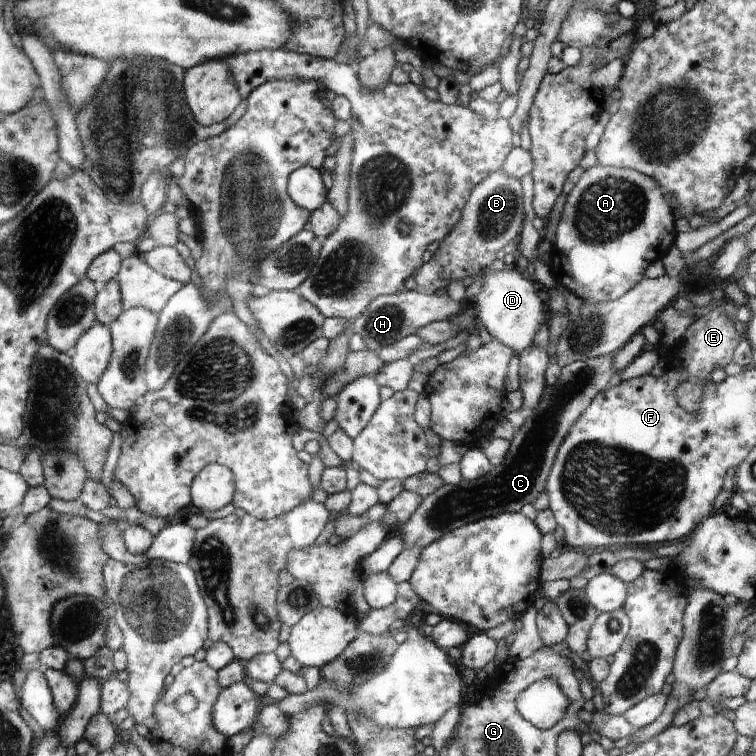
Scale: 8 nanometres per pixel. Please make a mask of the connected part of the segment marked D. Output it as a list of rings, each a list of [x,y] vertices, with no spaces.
[[[516,266],[506,267],[504,270],[492,271],[484,278],[482,290],[470,302],[476,309],[476,318],[486,327],[486,330],[497,342],[503,343],[518,354],[531,346],[536,330],[540,328],[544,319],[544,304],[536,294],[534,286],[518,276]]]

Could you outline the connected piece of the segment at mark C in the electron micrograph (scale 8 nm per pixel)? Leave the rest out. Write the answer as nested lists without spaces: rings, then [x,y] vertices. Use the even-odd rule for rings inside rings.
[[[610,355],[593,357],[562,367],[560,377],[551,385],[544,386],[537,406],[526,417],[524,425],[516,430],[502,463],[483,478],[463,479],[458,485],[444,484],[426,496],[400,532],[403,548],[418,546],[424,549],[443,538],[445,533],[463,525],[503,513],[519,513],[524,505],[537,501],[545,492],[545,483],[558,450],[572,426],[590,402],[609,388],[610,379],[615,374],[612,358]]]

